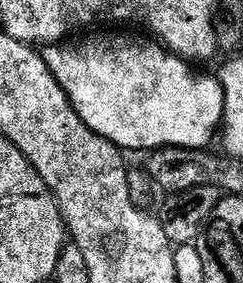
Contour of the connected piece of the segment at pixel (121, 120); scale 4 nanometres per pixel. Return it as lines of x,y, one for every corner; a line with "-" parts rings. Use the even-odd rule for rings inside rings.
88,38
85,42
80,42
77,46
69,44
48,44
43,47
42,53
50,72
58,80
58,84
66,92
66,96
72,102
72,106
78,112
78,116
85,121
94,132
100,137
118,146
120,150
144,150
151,152
159,147
184,147
187,150
203,150
211,147
212,137
217,137
224,121
224,88
219,77
208,74
199,74
199,69
193,68
185,59
179,58
177,54
164,49
159,44
152,46
139,46
136,42
127,42
124,38

